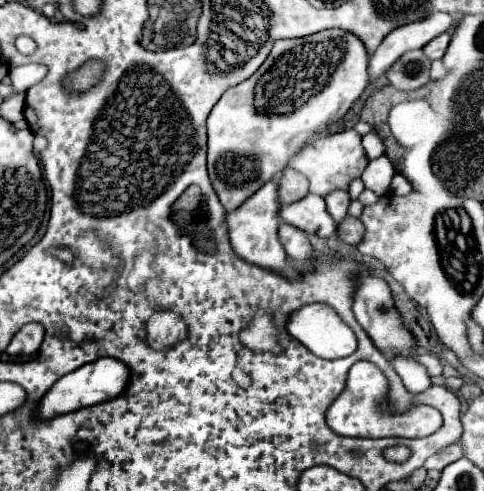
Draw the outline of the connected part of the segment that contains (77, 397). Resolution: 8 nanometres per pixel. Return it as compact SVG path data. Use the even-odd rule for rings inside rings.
M99 358L99 360L91 362L91 364L85 364L79 370L63 376L45 394L45 400L41 400L41 404L37 408L37 414L43 420L49 420L49 416L73 412L73 410L83 408L83 406L93 406L93 404L117 398L127 388L127 382L129 382L129 368L127 368L127 364L123 364L121 360L115 360L115 358Z

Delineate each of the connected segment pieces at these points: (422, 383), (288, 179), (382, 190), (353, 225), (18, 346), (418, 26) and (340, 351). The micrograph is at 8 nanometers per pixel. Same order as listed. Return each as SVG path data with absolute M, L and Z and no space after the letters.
M393 356L391 364L393 364L395 372L401 376L403 384L409 392L417 394L417 392L423 392L425 388L431 386L425 366L421 366L415 358L411 358L411 356Z
M287 168L279 180L279 200L281 204L293 204L309 194L309 180L299 172Z
M381 156L381 158L375 158L367 164L361 180L367 190L375 192L377 196L385 196L389 192L389 184L391 184L393 176L395 176L393 164L389 162L387 156Z
M351 216L337 226L337 236L339 236L345 244L351 244L351 246L357 246L357 244L363 240L363 234L365 234L365 228L363 228L361 220L351 218Z
M25 324L11 340L11 344L7 346L7 354L11 356L31 356L39 350L41 342L45 336L45 328L41 324Z
M437 12L435 16L427 16L425 20L419 20L419 22L407 24L405 28L393 30L389 36L385 36L381 46L377 48L377 52L369 60L369 82L375 84L375 80L379 76L387 74L387 70L405 52L415 50L415 48L423 48L439 34L451 30L451 26L453 26L453 18L449 14Z
M313 302L313 304L303 306L297 312L293 312L287 322L287 330L307 350L311 350L315 356L325 358L325 360L345 358L345 356L353 354L357 348L357 338L355 338L353 330L337 316L337 312L329 304L323 304L323 302Z

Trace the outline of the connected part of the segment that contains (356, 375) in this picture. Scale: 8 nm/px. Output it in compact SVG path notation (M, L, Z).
M357 362L348 372L346 388L335 402L329 406L325 420L327 426L341 436L355 436L355 438L383 438L383 436L405 436L405 438L421 438L437 432L441 428L441 414L431 406L411 406L401 414L387 414L383 404L387 402L389 382L385 374L371 362Z

